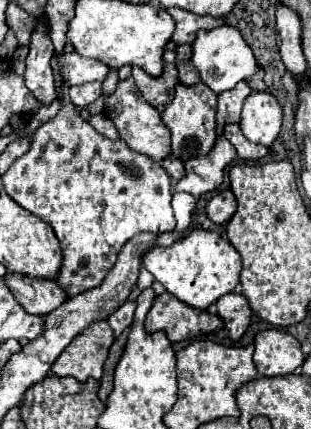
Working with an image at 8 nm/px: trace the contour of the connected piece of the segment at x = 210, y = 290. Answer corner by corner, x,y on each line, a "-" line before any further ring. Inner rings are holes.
195,227
187,237
175,241
171,247
153,247
143,255
143,267
175,297
195,309
207,309
219,297
231,293
239,283
241,255
227,241
227,237

